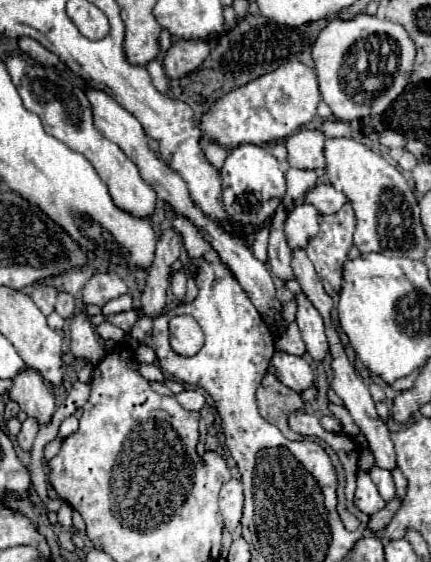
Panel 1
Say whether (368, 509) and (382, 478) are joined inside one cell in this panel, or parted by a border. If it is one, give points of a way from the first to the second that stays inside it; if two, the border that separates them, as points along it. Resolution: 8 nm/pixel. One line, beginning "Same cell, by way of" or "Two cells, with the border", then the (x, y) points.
Two cells, with the border (369, 473), (371, 479), (373, 480), (373, 483), (375, 483), (375, 485), (377, 486), (377, 489), (379, 490), (381, 497), (386, 501), (386, 503)

